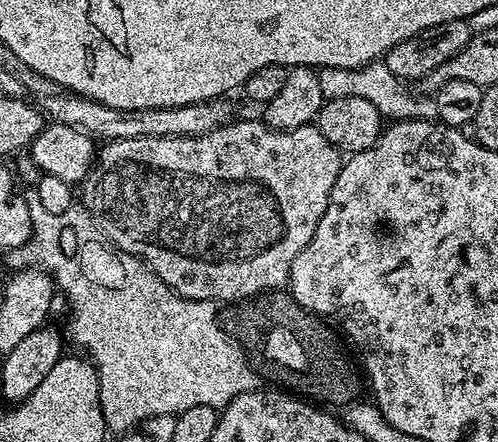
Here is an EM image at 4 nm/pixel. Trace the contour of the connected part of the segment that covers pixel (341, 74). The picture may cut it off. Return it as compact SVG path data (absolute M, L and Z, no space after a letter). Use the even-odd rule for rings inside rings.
M383 62L367 64L361 68L322 68L319 69L318 73L319 85L322 86L322 94L325 100L366 98L366 102L378 106L381 117L388 122L436 120L438 106L436 105L435 95L415 96L414 93L408 92L409 85L405 81L399 80L390 70L390 66L386 66Z

